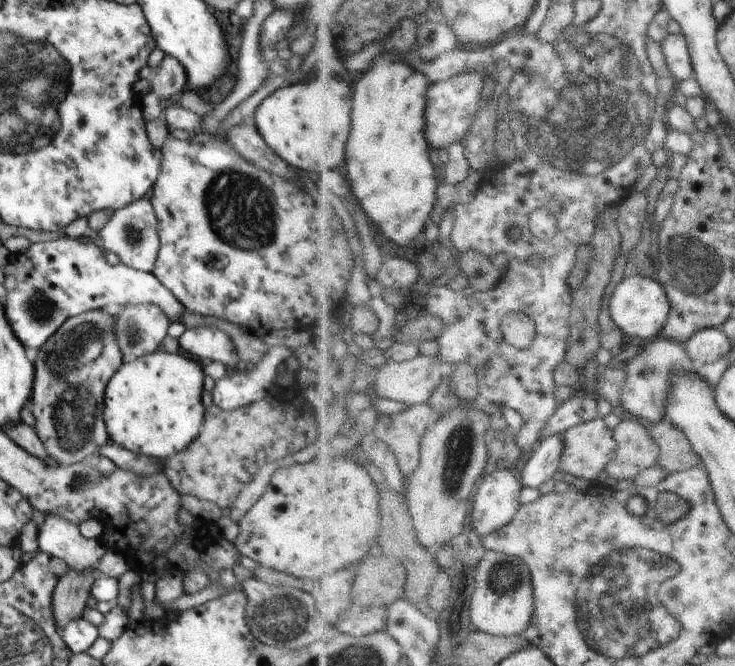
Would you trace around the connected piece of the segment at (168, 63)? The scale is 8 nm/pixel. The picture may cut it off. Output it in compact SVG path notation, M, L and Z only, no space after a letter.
M165 55L150 81L152 95L160 98L163 104L170 104L186 89L186 71L173 56Z

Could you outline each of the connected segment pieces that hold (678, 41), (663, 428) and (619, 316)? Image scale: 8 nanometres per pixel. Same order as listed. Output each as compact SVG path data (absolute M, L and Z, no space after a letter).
M683 32L679 35L670 35L663 47L671 71L680 82L687 81L696 76L689 42Z
M668 418L656 423L650 430L661 446L659 465L670 474L689 471L700 464L703 458L693 447L689 436Z
M644 275L626 277L618 285L618 288L616 289L616 292L611 300L613 319L616 321L616 324L620 325L620 328L628 335L628 337L634 340L637 340L638 336L642 339L650 338L650 340L661 336L665 326L669 323L672 310L673 304L665 284L662 282L656 282L654 278Z

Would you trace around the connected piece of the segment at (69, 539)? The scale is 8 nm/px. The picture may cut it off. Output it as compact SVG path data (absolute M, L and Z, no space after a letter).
M54 514L46 515L38 530L39 550L57 556L77 571L96 569L108 549L102 538L87 539L80 533L78 525Z

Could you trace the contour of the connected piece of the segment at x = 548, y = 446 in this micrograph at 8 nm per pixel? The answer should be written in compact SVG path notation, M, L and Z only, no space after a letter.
M556 433L538 445L528 456L521 477L525 486L538 489L558 474L563 461L566 439L567 433Z

